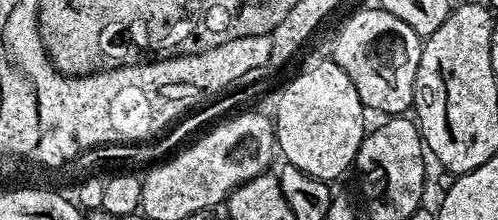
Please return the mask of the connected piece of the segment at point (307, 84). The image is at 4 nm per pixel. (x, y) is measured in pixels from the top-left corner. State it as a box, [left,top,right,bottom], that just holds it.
[274,58,366,182]

